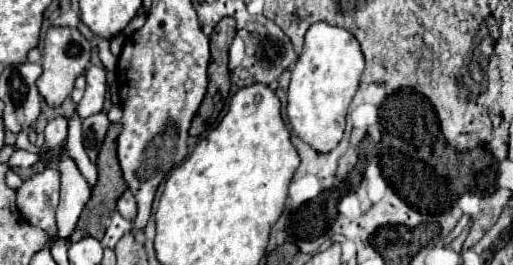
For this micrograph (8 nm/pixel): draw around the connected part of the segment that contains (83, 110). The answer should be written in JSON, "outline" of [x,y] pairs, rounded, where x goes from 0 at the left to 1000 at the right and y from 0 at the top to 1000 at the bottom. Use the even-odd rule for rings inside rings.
{"outline":[[[177,245],[166,268],[166,306],[170,306],[166,358],[150,389],[154,449],[170,449],[170,442],[193,426],[201,404],[201,381],[205,381],[205,351],[209,351],[209,306],[205,306],[205,260],[201,253]]]}

